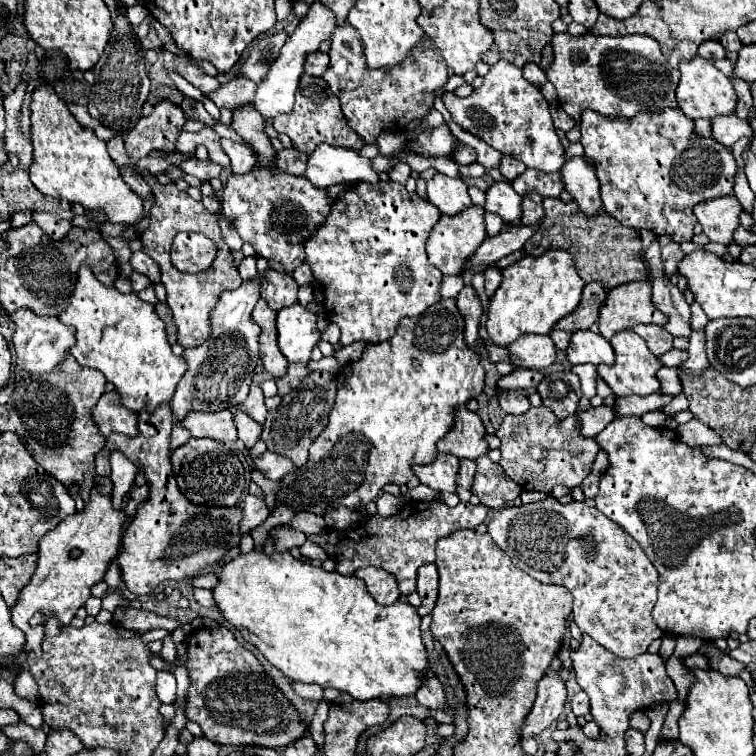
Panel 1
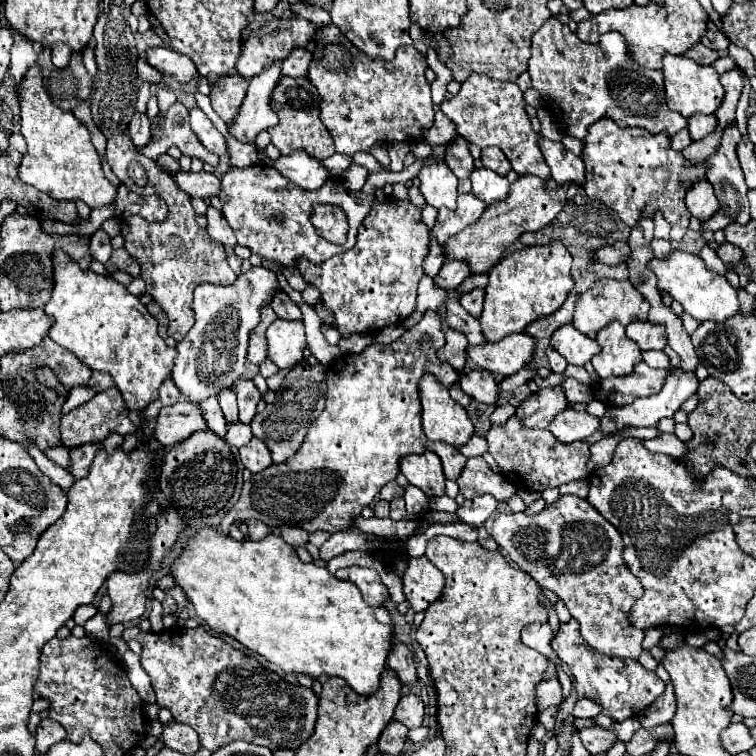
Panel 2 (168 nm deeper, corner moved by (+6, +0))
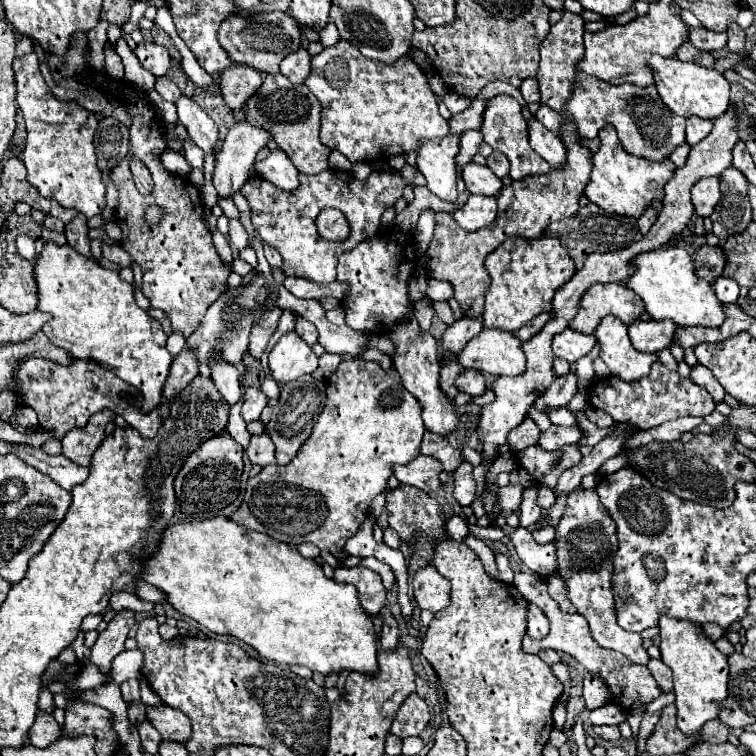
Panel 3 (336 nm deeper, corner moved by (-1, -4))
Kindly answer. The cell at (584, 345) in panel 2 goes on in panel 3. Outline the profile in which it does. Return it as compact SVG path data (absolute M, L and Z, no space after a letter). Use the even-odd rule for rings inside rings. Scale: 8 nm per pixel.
M566 328L564 332L554 336L552 348L558 358L564 358L568 362L578 362L594 348L594 344L596 344L596 338L592 334L582 334L572 328Z

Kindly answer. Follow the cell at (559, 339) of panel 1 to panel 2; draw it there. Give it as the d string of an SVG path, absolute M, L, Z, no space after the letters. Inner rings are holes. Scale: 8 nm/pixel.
M547 348L547 358L549 358L549 366L551 366L551 372L563 372L567 368L567 362L563 356L559 356L559 352L555 348Z

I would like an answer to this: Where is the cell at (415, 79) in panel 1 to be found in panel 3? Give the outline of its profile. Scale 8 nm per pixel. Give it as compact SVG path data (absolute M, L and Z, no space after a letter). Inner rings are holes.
M340 40L336 46L324 48L318 56L312 56L312 70L304 84L322 106L320 142L330 150L344 154L352 164L370 164L394 154L406 154L416 150L422 138L444 138L450 132L448 122L438 114L436 94L430 90L424 72L410 56L400 56L396 64L384 64L380 60L364 58L352 44Z

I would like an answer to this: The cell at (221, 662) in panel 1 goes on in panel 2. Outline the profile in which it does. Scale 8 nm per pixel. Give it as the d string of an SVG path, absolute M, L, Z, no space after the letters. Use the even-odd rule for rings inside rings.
M131 626L123 630L125 640L137 640L143 646L141 652L141 666L151 678L151 686L157 696L157 704L167 708L177 722L189 724L197 734L203 748L215 752L221 746L227 746L235 740L253 742L259 746L267 746L271 750L283 748L297 748L313 734L315 720L317 720L317 702L319 698L313 694L311 688L295 686L285 682L279 674L261 666L251 654L245 654L225 642L219 636L209 634L203 626L197 628L183 628L173 626L159 634L141 632L139 628Z

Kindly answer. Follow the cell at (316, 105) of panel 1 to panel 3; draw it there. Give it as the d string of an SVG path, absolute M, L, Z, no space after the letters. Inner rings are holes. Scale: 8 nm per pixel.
M280 72L266 76L262 86L248 98L244 112L250 124L260 124L260 128L264 130L268 130L270 126L274 142L288 154L288 158L300 172L318 174L328 170L330 148L326 148L318 138L320 102L316 102L316 96L312 96L312 92L304 84L290 84L290 80Z

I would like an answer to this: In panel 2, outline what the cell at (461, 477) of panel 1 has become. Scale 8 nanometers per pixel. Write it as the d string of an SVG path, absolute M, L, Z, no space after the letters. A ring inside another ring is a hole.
M429 442L427 444L427 450L435 452L441 462L443 462L443 472L449 480L457 480L457 476L461 474L461 468L465 468L465 462L467 458L453 446L449 444L437 444L437 442Z

